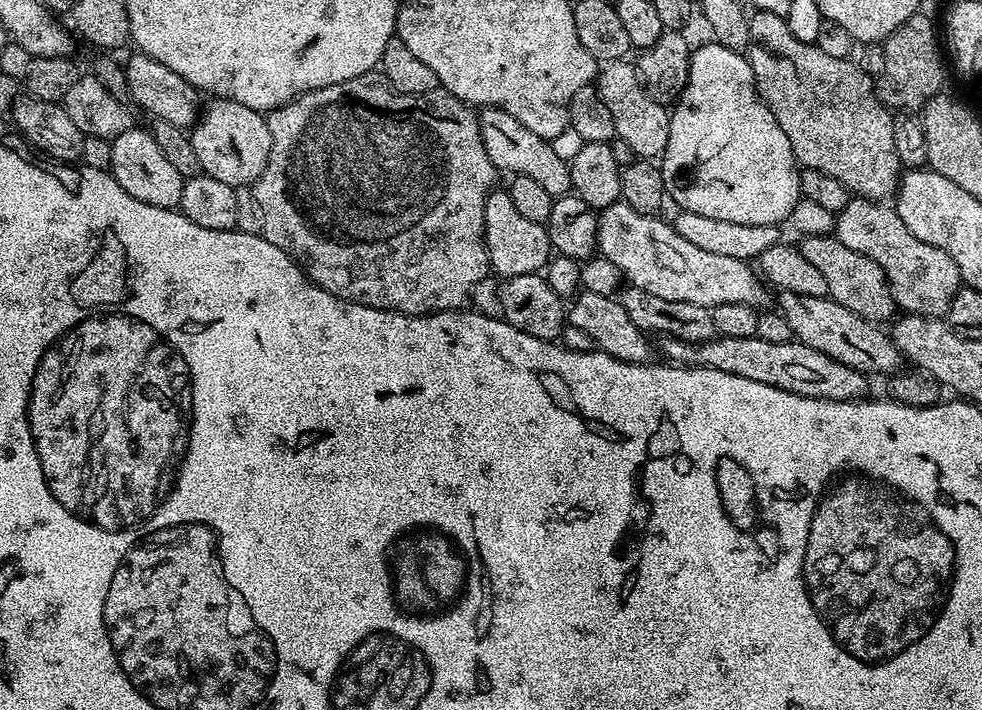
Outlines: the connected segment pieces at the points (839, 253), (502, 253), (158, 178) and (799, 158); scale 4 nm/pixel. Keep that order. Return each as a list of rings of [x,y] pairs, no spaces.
[[[835,234],[803,237],[798,247],[806,262],[811,262],[816,269],[822,270],[822,278],[826,278],[828,296],[831,299],[846,306],[846,310],[854,310],[854,314],[873,322],[888,322],[893,319],[897,311],[896,301],[892,298],[888,279],[878,262],[866,258],[866,254],[858,254],[858,250],[850,250],[850,246],[842,246]]]
[[[494,190],[486,198],[484,245],[488,247],[491,271],[500,278],[539,273],[554,252],[547,227],[538,222],[530,222],[530,218],[524,217],[514,207],[514,202],[510,202],[510,194],[507,190]]]
[[[134,126],[111,140],[110,171],[113,178],[138,202],[146,202],[159,208],[179,209],[185,177],[174,170],[174,165],[162,154],[158,142],[154,142],[151,131]]]
[[[753,11],[748,17],[748,25],[750,42],[746,55],[756,75],[756,93],[764,99],[770,114],[778,118],[778,126],[782,126],[790,141],[797,165],[838,178],[838,182],[857,197],[887,201],[899,185],[902,165],[898,150],[894,150],[893,113],[877,96],[873,77],[868,77],[852,60],[843,60],[816,44],[798,42],[798,38],[790,34],[787,19],[778,14]]]

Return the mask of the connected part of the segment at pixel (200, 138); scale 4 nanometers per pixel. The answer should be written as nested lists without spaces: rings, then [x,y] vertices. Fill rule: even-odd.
[[[213,99],[211,103],[209,108],[207,105],[203,109],[190,132],[201,173],[210,178],[218,178],[218,182],[226,182],[234,189],[255,185],[256,180],[267,170],[270,158],[270,126],[265,113],[250,110],[250,106],[242,106],[242,102],[233,100]]]

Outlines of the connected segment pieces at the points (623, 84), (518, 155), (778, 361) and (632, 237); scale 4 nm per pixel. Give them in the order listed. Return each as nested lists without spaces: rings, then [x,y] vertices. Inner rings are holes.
[[[627,59],[609,60],[599,69],[594,81],[596,93],[606,102],[610,115],[614,117],[614,130],[618,139],[626,142],[638,158],[656,158],[663,153],[666,142],[673,135],[668,121],[670,112],[659,104],[644,88],[635,63]]]
[[[480,108],[478,115],[482,146],[486,146],[486,154],[490,154],[490,162],[494,162],[497,170],[534,178],[534,182],[541,184],[554,198],[569,195],[572,183],[568,161],[558,158],[549,141],[526,130],[526,126],[522,126],[522,122],[514,118],[514,114],[506,114],[506,110],[501,108]]]
[[[717,335],[701,343],[686,342],[673,336],[659,339],[660,348],[671,363],[687,367],[708,367],[723,373],[737,374],[752,382],[765,383],[787,393],[801,394],[803,397],[821,397],[823,400],[863,399],[867,395],[868,380],[863,372],[835,362],[821,351],[793,340],[790,343],[767,342],[750,338],[726,338]]]
[[[623,202],[611,204],[599,213],[596,235],[599,255],[610,258],[631,287],[647,290],[669,302],[694,302],[694,306],[711,309],[726,302],[742,302],[757,310],[769,307],[769,285],[761,280],[749,261],[710,254],[710,250],[686,242],[669,221],[667,224],[660,218],[656,214],[642,214]]]

